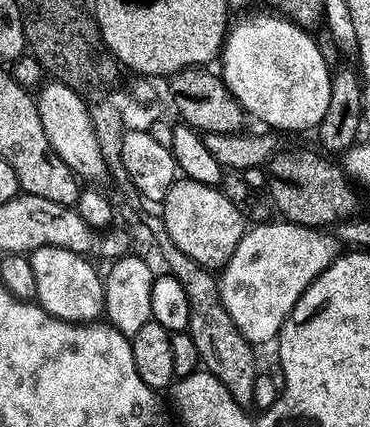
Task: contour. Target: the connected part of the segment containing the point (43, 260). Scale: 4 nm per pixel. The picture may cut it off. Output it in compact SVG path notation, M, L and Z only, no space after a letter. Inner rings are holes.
M43 246L42 249L31 253L31 260L35 269L35 287L37 301L41 308L47 310L53 317L61 321L69 321L72 325L87 325L102 320L105 310L105 281L102 274L92 265L88 256L75 254L70 250L57 249L55 246Z

